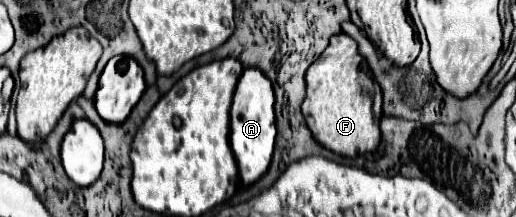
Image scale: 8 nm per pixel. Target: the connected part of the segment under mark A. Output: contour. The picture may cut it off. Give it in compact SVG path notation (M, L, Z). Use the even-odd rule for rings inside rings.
M248 68L238 80L230 108L230 148L238 164L240 182L244 186L254 184L268 170L274 150L274 138L276 138L276 118L274 118L272 84L260 70Z

